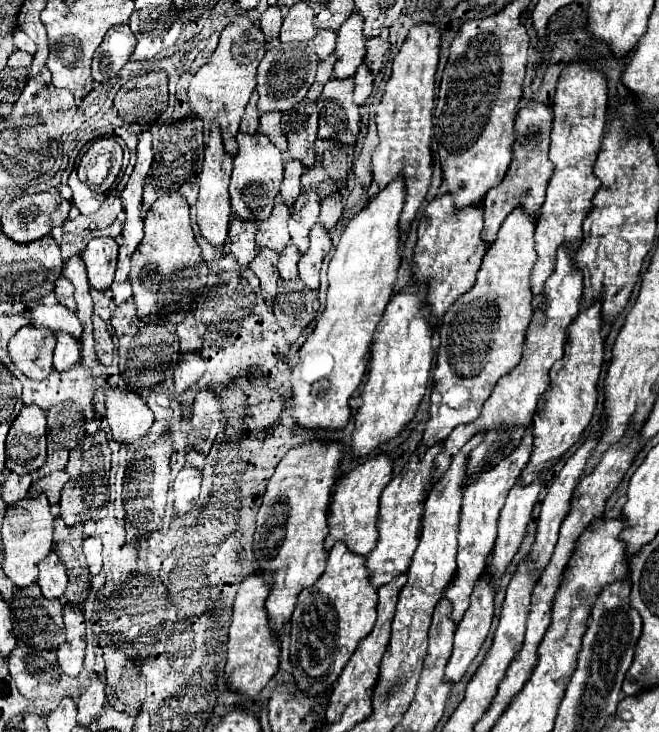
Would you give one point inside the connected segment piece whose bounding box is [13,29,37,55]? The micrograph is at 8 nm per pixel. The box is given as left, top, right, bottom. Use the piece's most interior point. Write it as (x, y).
(23, 42)

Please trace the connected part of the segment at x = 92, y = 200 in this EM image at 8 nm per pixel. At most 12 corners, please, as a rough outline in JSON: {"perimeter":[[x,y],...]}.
{"perimeter":[[69,175],[73,203],[83,215],[91,215],[103,203],[107,193],[95,193]]}

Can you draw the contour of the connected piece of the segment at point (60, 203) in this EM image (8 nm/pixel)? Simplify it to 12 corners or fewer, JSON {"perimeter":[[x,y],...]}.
{"perimeter":[[57,189],[23,195],[3,209],[1,229],[35,241],[67,221]]}

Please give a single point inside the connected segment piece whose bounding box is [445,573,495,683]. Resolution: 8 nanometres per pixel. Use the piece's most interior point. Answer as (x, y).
(469, 636)

